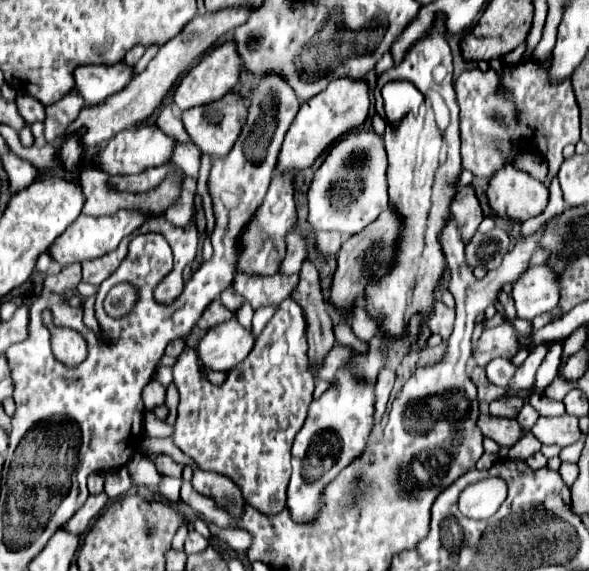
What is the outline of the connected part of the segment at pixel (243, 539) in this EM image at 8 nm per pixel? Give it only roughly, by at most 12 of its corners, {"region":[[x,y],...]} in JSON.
{"region":[[219,530],[213,536],[225,540],[239,554],[251,546],[251,534],[245,530]]}

